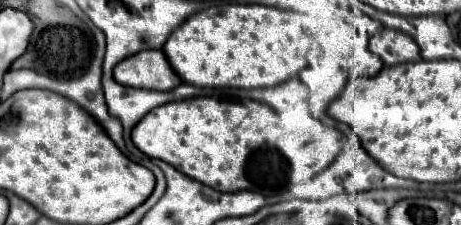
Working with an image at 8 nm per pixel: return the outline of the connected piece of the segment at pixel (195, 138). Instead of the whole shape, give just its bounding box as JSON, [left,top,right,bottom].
[132,98,344,196]

